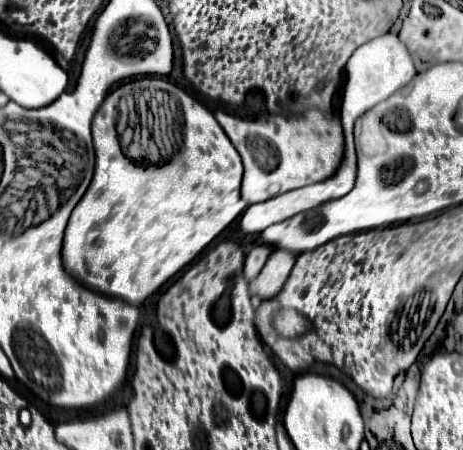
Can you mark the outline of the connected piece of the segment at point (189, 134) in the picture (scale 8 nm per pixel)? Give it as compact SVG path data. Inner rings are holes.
M117 88L103 100L93 116L91 132L97 154L95 176L91 180L89 192L85 192L85 196L79 200L65 228L63 266L83 286L139 306L171 276L185 268L215 236L219 236L247 208L247 202L241 198L241 156L219 128L215 116L203 104L199 104L187 92L177 96L183 148L177 148L177 156L173 156L173 160L167 160L161 166L145 168L123 156L121 146L117 144L115 122L119 98L121 90Z

